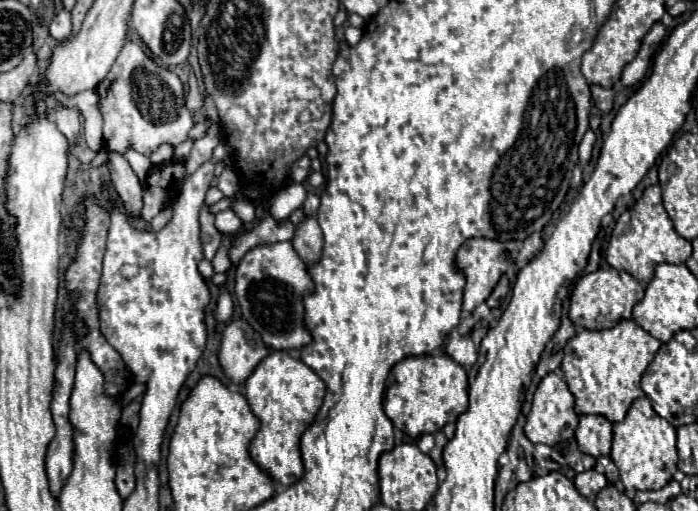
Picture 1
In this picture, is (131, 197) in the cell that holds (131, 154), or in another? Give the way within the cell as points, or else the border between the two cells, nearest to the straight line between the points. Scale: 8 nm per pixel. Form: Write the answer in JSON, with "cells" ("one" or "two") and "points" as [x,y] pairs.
{"cells":"two","points":[[124,155],[126,157],[126,160],[130,163],[131,169],[134,170],[136,176],[138,176],[140,182],[142,183]]}

